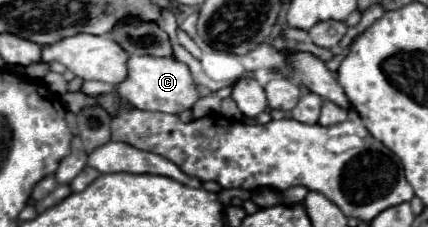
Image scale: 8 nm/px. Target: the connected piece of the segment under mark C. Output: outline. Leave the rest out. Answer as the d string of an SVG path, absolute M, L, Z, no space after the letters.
M131 55L127 61L127 77L119 85L115 85L115 89L121 99L129 101L137 109L173 115L191 109L199 99L199 89L185 63L177 59L157 59L151 55Z

